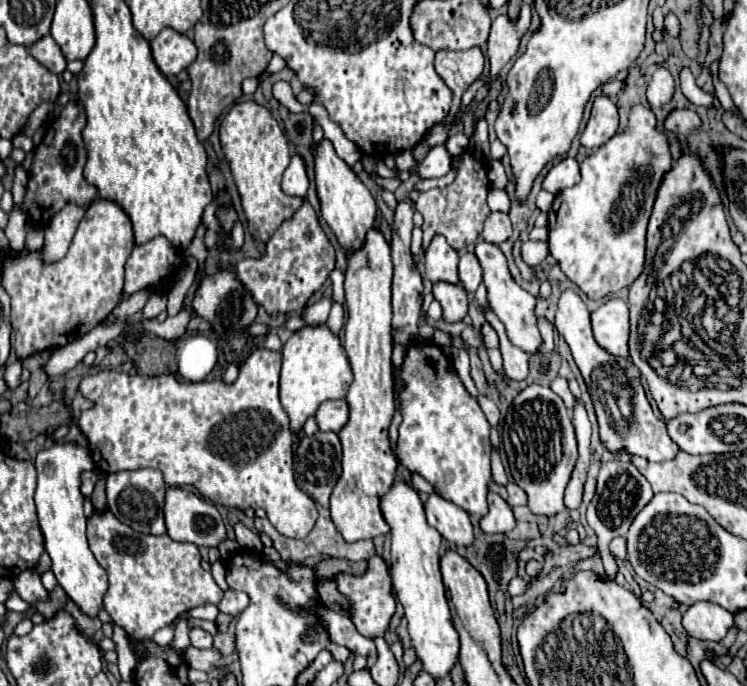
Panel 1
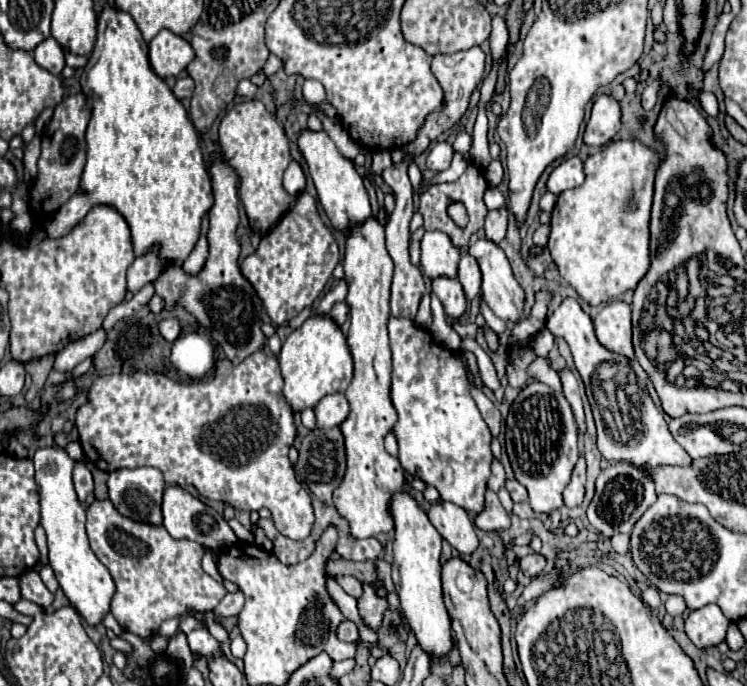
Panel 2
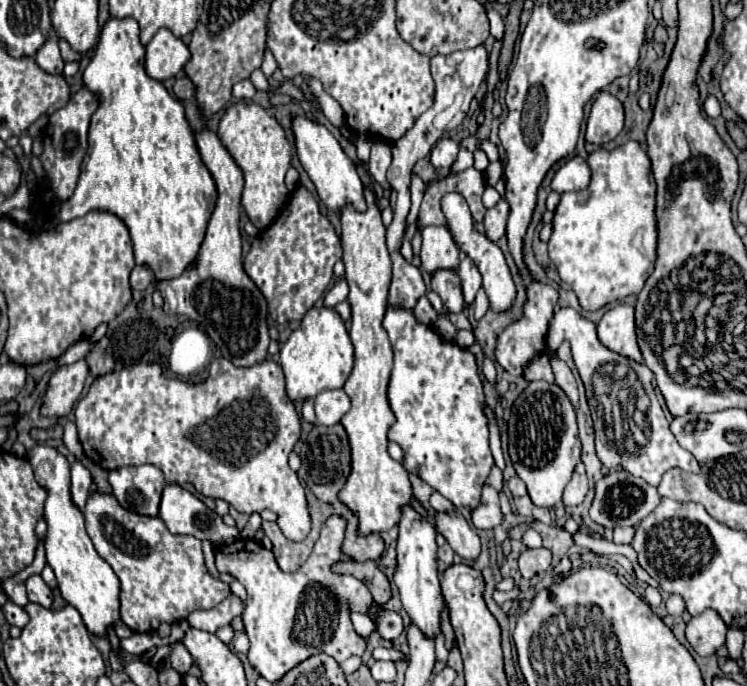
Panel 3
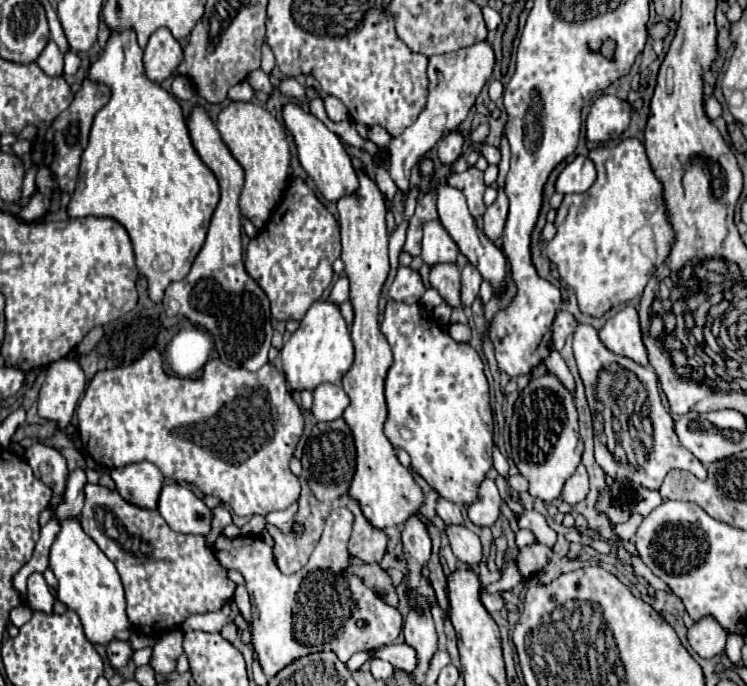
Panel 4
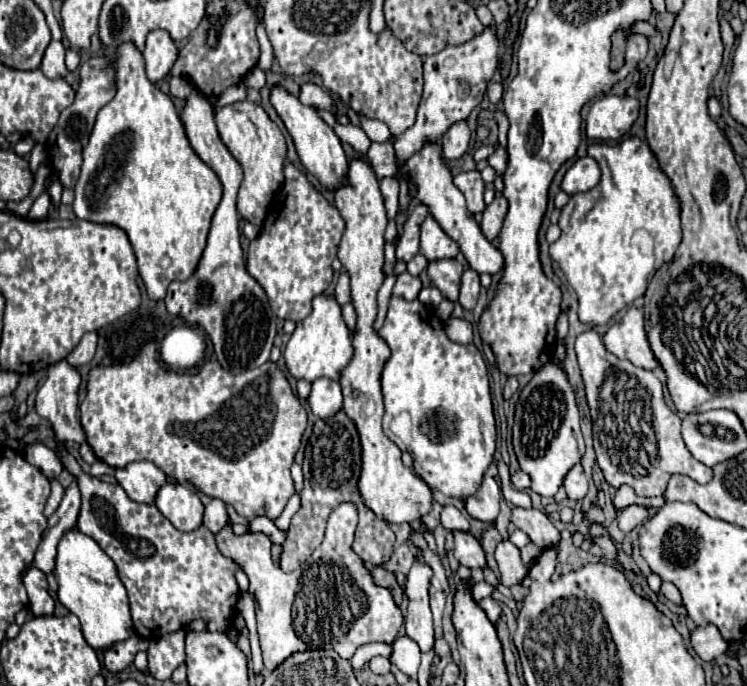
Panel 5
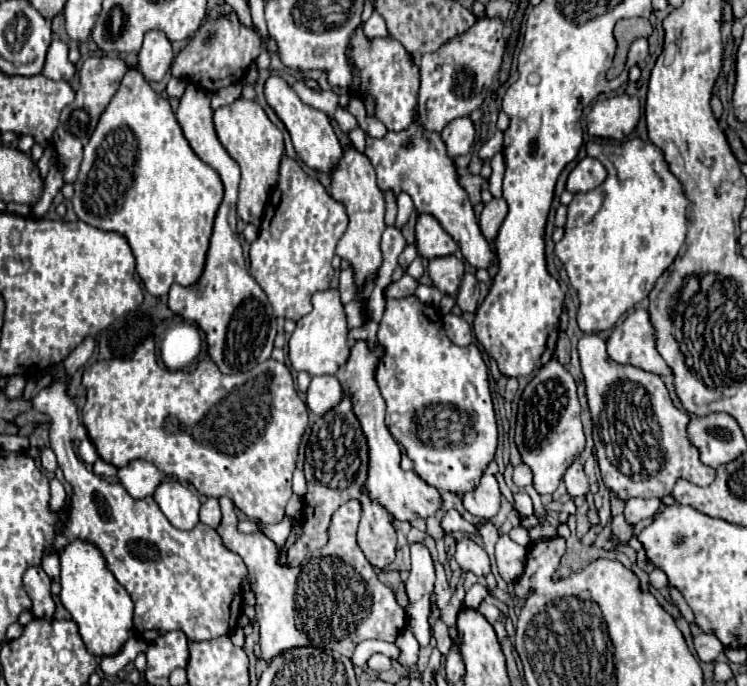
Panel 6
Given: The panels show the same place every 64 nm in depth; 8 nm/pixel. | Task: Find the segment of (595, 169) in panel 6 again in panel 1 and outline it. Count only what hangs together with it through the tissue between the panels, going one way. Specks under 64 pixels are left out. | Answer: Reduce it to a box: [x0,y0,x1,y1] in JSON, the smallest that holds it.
[542,158,578,194]

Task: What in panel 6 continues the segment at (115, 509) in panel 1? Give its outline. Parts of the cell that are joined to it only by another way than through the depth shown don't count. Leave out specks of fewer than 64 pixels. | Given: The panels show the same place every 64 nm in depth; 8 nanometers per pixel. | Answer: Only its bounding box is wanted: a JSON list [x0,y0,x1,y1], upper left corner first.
[118,460,166,500]

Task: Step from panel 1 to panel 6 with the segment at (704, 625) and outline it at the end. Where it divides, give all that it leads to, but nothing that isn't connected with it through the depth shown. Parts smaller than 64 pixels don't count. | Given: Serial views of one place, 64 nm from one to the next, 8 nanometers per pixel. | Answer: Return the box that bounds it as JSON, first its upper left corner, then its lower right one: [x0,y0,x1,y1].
[694,632,724,662]

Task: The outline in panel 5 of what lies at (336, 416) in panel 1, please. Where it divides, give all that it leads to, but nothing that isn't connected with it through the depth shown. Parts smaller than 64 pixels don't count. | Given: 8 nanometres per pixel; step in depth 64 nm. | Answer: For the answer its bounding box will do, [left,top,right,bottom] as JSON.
[308,378,342,418]

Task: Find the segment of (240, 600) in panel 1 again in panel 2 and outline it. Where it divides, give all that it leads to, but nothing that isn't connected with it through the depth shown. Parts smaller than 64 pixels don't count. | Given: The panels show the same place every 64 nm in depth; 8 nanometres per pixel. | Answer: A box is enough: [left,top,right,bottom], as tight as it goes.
[214,592,244,616]

